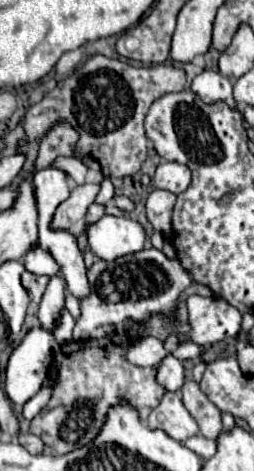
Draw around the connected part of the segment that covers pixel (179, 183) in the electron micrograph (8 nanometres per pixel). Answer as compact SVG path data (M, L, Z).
M162 162L156 170L154 186L178 196L190 186L190 180L192 180L192 172L188 166L178 162Z

